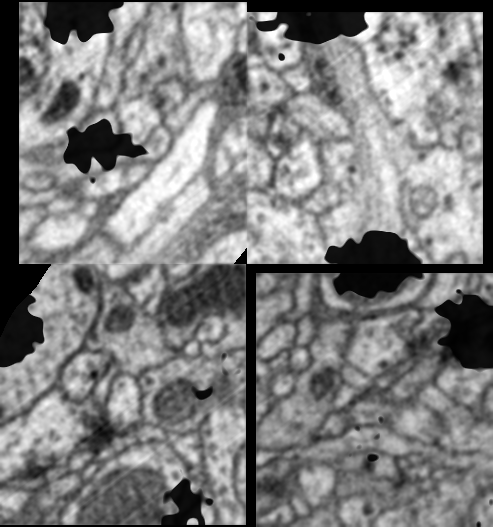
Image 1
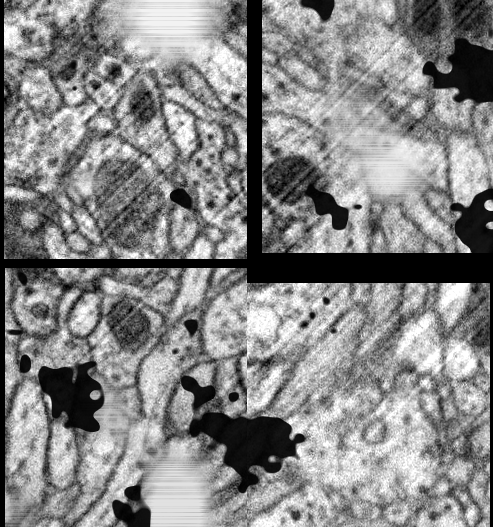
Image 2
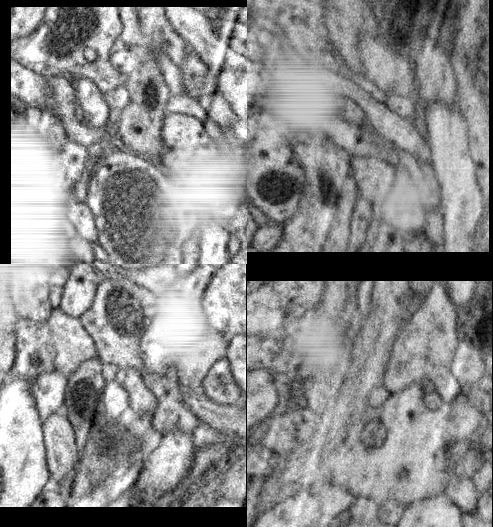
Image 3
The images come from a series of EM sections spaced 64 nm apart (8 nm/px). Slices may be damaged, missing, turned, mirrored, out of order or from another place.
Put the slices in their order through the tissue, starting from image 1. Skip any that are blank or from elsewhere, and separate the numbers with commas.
1, 3, 2

